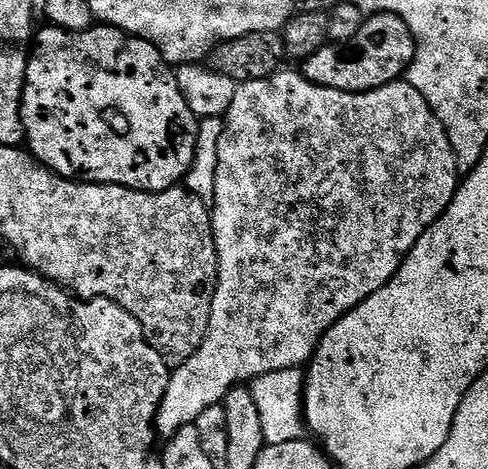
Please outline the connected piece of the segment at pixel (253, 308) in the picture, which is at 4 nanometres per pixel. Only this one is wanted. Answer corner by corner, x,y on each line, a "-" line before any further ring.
280,70
269,78
261,78
261,82
240,84
233,98
233,106
229,106
227,115
222,117
221,143
217,146
215,202
210,205
213,238
219,255
217,286
213,294
207,333
197,354
193,354
193,358
185,361
180,368
174,369
167,384
165,398
155,416
155,430
160,437
173,437
177,430
195,424
197,418
201,418
201,414
209,410
209,406
222,404
229,390
277,370
303,368
314,356
324,334
345,313
353,311
358,304
365,302
365,298
377,294
377,290
381,290
393,279
421,234
425,234
425,230
432,228
442,218
460,186
459,163
445,134
445,126
441,126
429,102
425,102
425,98
421,98
421,94
417,94
417,90
413,90
406,79
400,78
394,84
386,84
368,92
342,92
317,86
298,71
287,71

